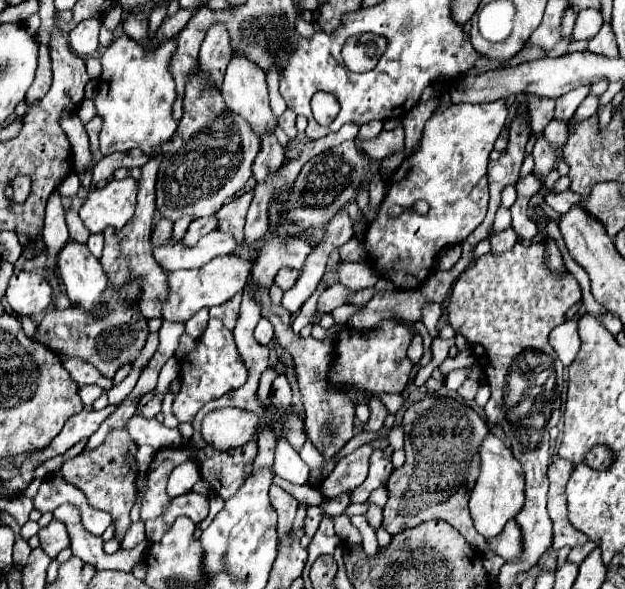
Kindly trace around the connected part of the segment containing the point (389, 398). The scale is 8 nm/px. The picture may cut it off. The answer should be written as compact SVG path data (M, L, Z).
M382 393L379 398L393 415L402 408L405 401L404 398L399 394Z

